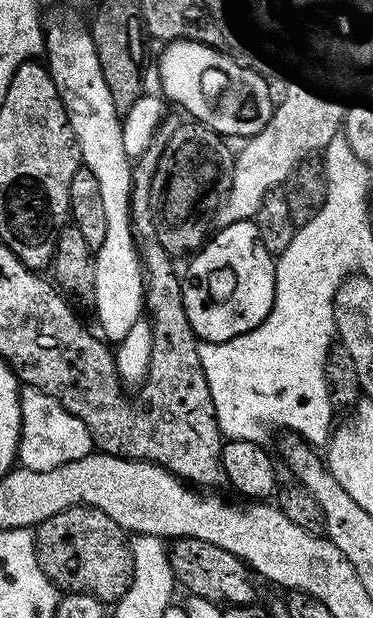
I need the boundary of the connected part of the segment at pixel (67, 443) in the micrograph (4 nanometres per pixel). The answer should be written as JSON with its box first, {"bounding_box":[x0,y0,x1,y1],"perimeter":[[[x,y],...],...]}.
{"bounding_box":[18,388,93,470],"perimeter":[[[36,388],[19,389],[21,402],[21,434],[19,435],[18,463],[29,470],[53,470],[53,466],[65,466],[65,462],[77,462],[93,451],[91,435],[85,430],[81,418],[69,414],[61,402],[49,398]]]}

